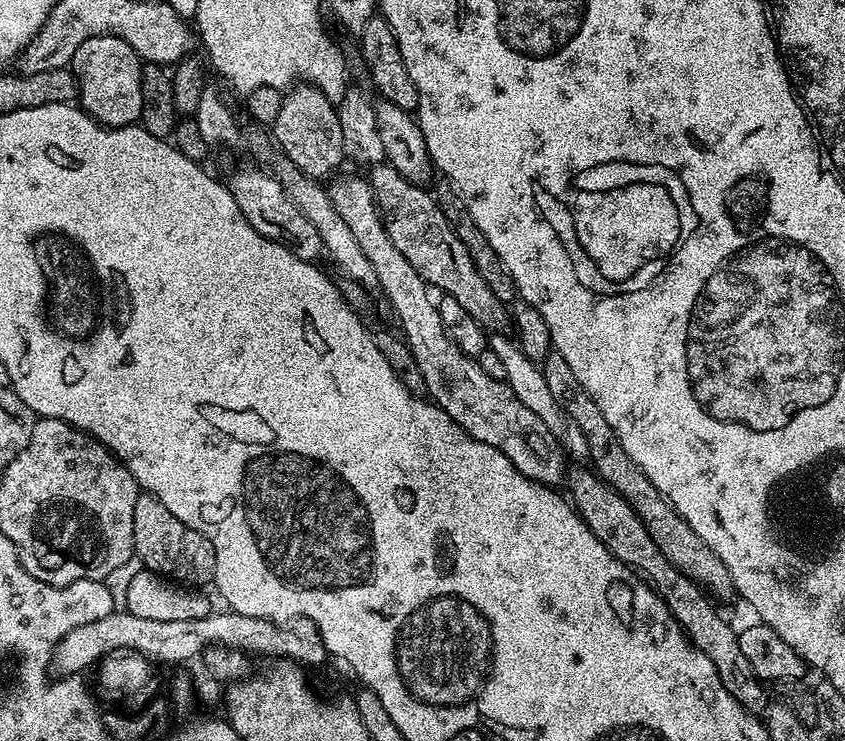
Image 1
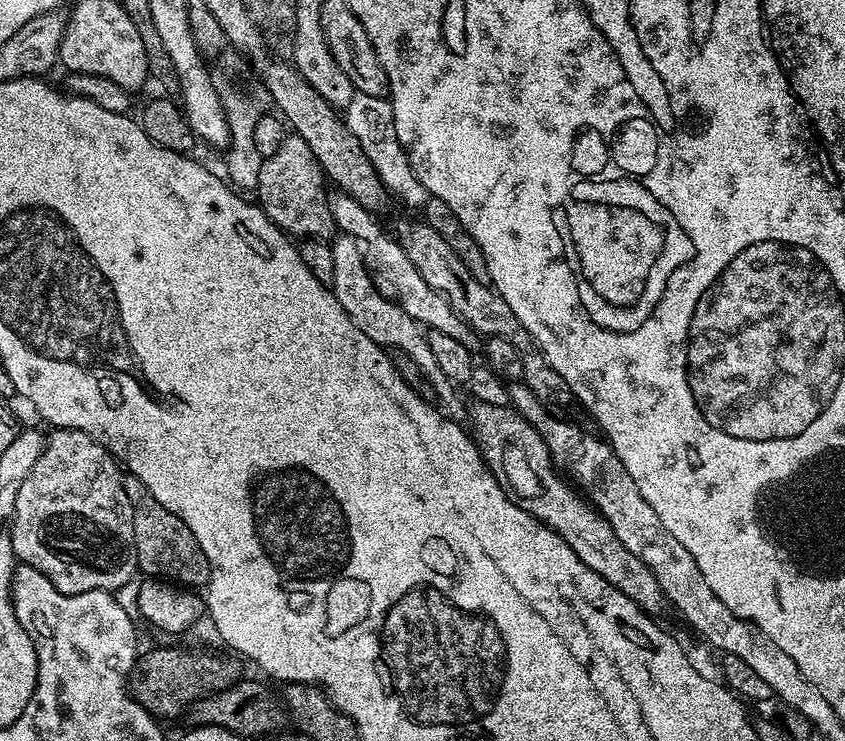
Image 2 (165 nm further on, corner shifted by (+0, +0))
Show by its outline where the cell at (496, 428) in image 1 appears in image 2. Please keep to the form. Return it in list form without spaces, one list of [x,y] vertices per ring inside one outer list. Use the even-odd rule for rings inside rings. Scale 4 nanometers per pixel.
[[[477,400],[471,405],[470,420],[471,416],[471,435],[506,498],[510,498],[514,506],[526,510],[526,514],[535,520],[554,529],[567,542],[570,550],[574,550],[574,554],[578,554],[578,558],[590,566],[590,570],[602,574],[610,586],[622,590],[622,594],[626,594],[626,598],[630,598],[630,602],[637,604],[647,616],[660,618],[664,608],[669,607],[669,601],[655,574],[645,562],[622,546],[610,522],[604,520],[587,499],[581,498],[577,489],[557,471],[538,430],[511,406],[488,405]]]

